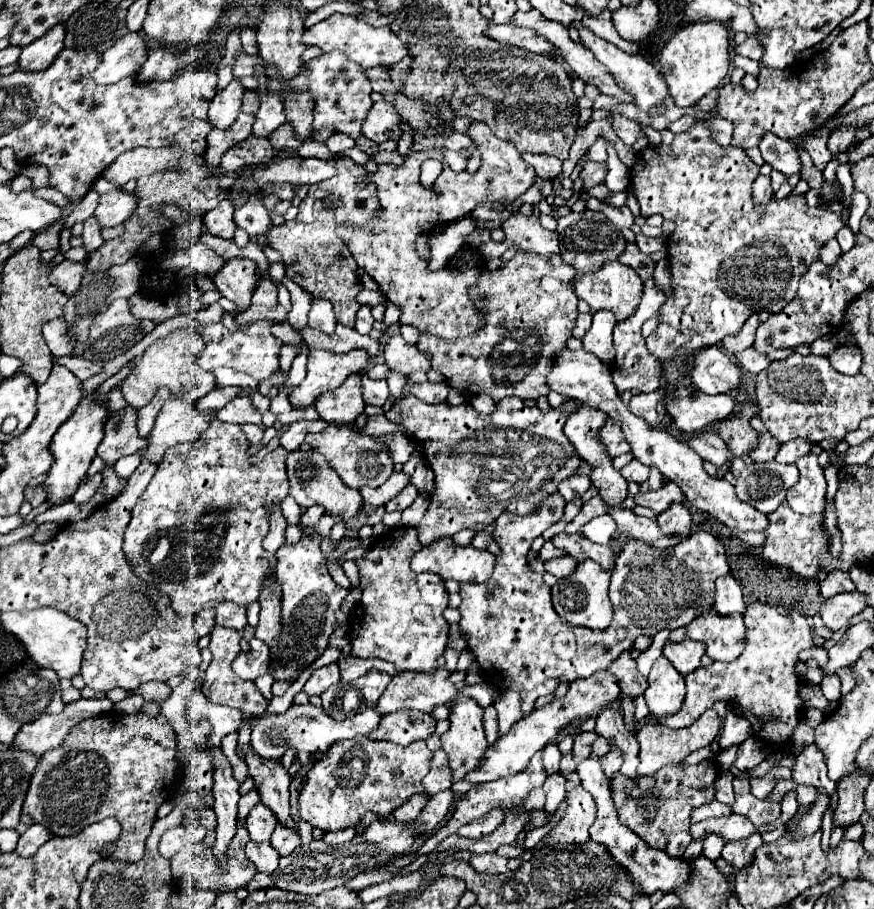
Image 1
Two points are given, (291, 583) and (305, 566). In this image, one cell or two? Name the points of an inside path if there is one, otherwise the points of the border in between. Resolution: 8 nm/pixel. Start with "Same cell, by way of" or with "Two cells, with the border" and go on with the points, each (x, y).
Same cell, by way of (295, 573)

